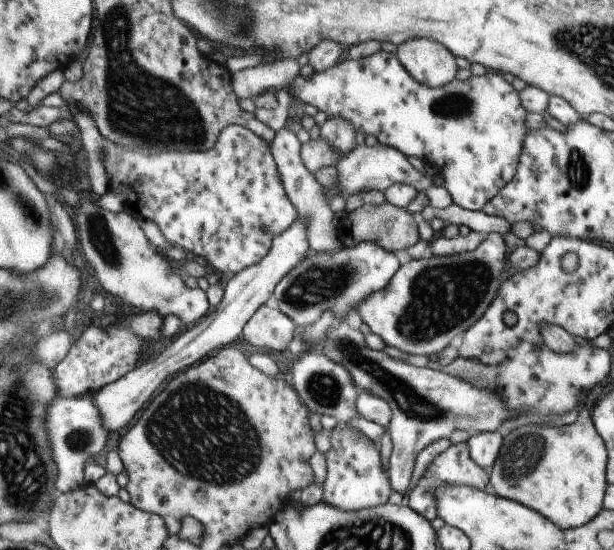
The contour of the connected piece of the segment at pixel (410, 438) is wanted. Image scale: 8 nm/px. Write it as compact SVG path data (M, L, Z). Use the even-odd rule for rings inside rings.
M335 322L332 328L329 328L329 334L317 342L315 350L328 356L349 370L355 386L360 388L362 394L371 392L375 396L385 399L393 412L391 424L387 430L392 440L392 452L389 458L388 478L391 488L395 492L403 495L405 490L411 484L411 474L415 459L421 450L427 448L432 442L437 442L441 438L449 438L453 434L453 430L465 430L470 436L475 436L481 432L502 431L503 422L515 420L519 416L519 412L507 410L507 402L503 402L503 398L499 398L499 394L487 394L487 390L479 390L477 386L471 386L469 382L457 380L444 371L438 371L429 367L417 367L407 362L388 356L383 351L373 350L365 344L365 336L359 329L349 327L347 322Z

